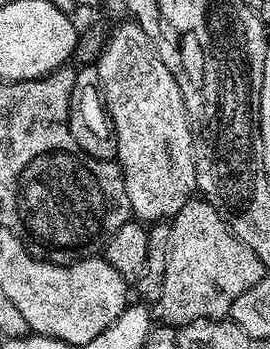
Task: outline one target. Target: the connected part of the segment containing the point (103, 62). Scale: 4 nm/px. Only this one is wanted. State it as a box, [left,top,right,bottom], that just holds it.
[97,21,196,224]

